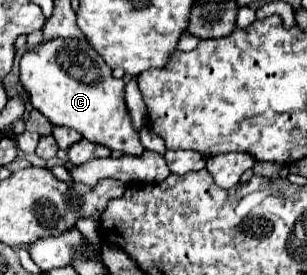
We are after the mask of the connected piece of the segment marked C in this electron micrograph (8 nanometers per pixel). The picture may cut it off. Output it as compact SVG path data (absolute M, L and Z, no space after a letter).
M52 38L42 42L34 50L24 52L20 60L20 84L24 92L30 96L32 106L40 110L52 124L74 128L86 140L104 144L112 150L120 150L122 154L140 156L144 152L144 146L140 144L140 136L134 130L130 116L126 112L124 80L118 80L112 76L112 68L104 66L104 60L100 58L100 54L96 54L96 50L92 50L88 42L76 40L76 38Z

